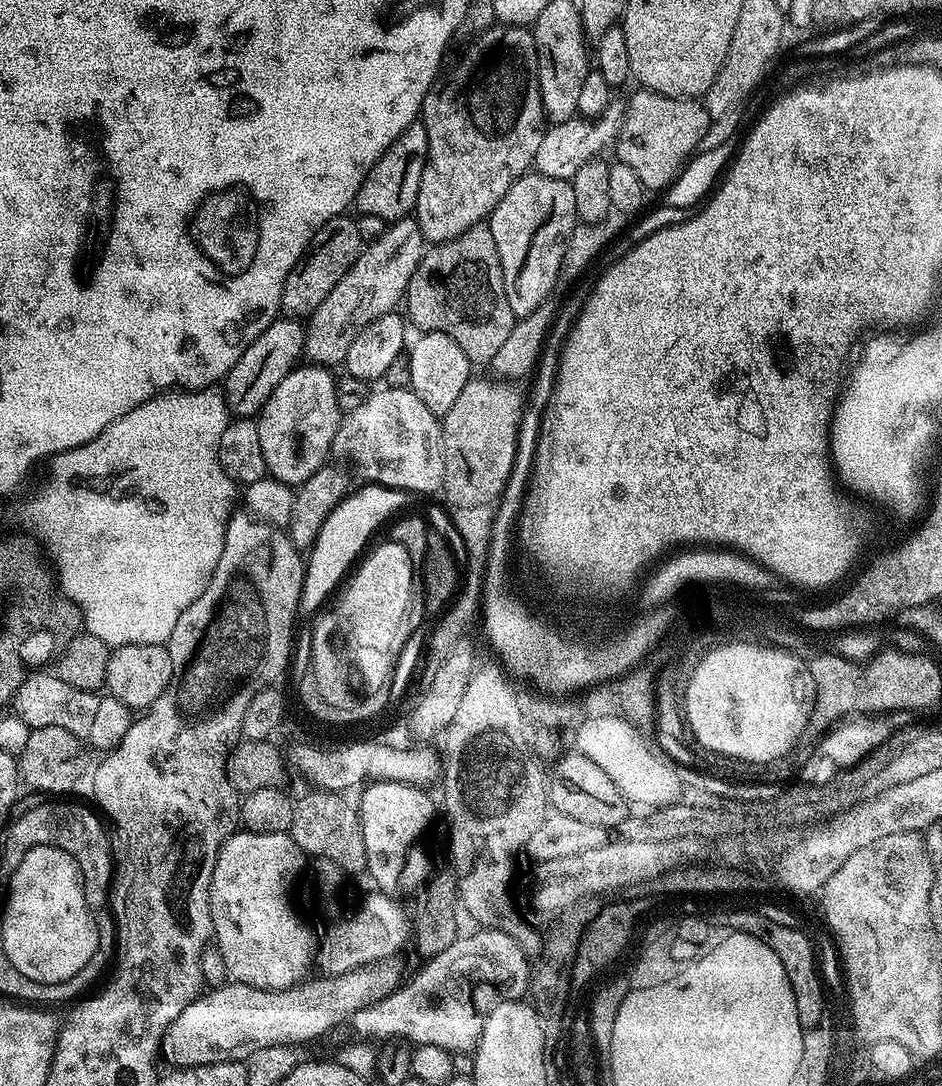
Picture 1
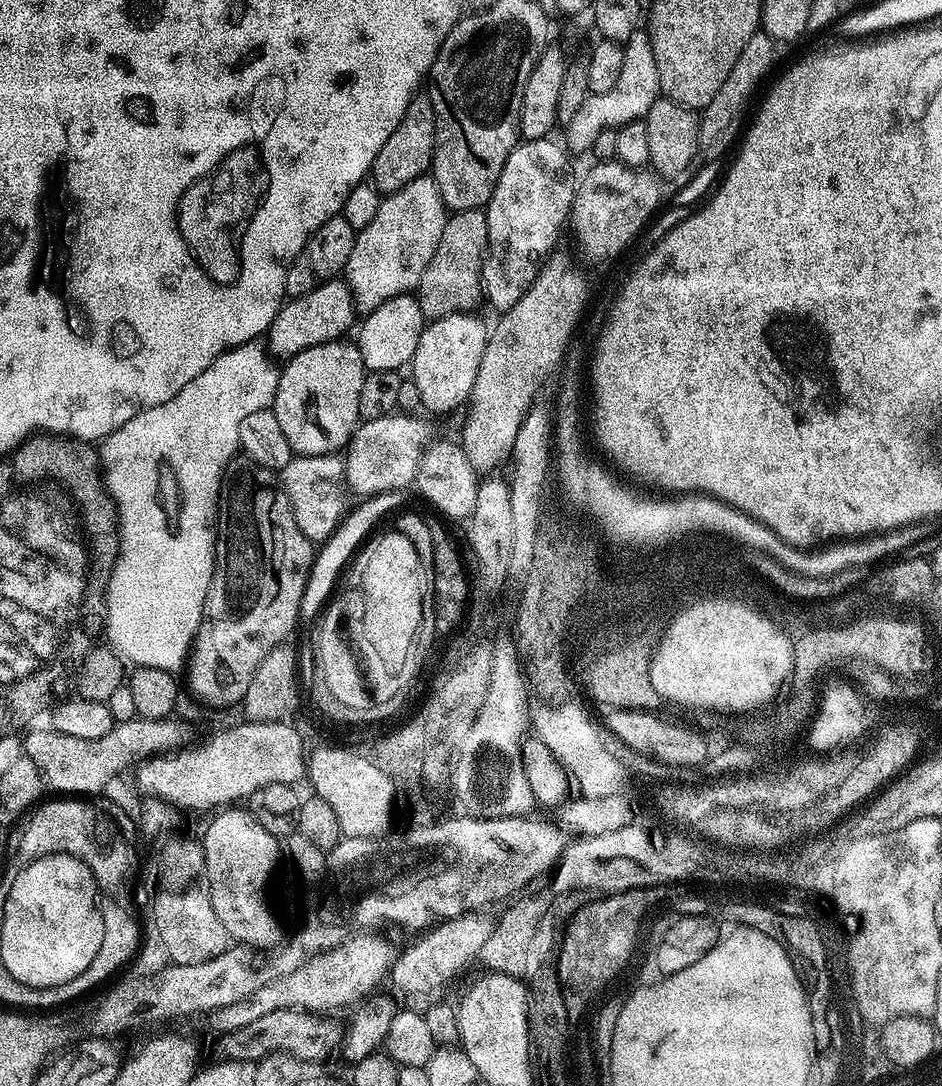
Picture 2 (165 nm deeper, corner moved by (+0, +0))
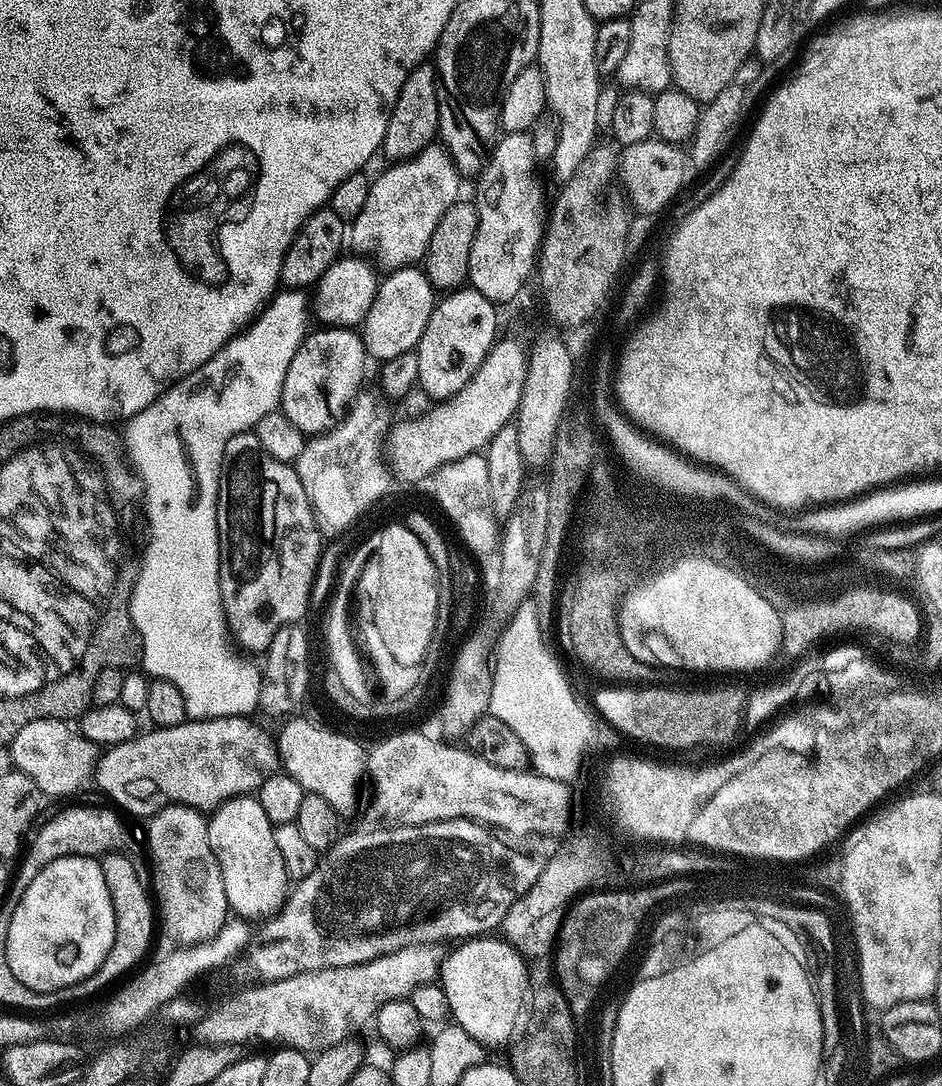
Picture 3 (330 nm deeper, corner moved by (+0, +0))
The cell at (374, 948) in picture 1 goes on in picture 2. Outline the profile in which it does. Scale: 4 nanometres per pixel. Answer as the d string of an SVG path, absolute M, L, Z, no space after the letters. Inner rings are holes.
M355 936L336 948L305 958L294 970L274 977L266 982L266 986L254 990L254 994L246 994L246 998L239 1002L230 1002L230 1006L216 1009L210 1016L216 1033L242 1030L242 1026L250 1026L250 1022L263 1018L265 1014L274 1014L274 1010L302 1008L305 1012L332 1014L335 1008L359 1005L379 989L376 987L380 979L389 975L398 952L384 936Z

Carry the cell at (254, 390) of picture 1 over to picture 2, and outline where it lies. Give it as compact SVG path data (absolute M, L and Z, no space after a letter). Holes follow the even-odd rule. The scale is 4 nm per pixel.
M340 278L325 280L310 294L291 297L281 304L280 313L266 333L267 351L272 356L291 358L302 350L310 350L310 346L322 346L332 340L339 340L351 326L352 316L354 317L354 305L347 283Z

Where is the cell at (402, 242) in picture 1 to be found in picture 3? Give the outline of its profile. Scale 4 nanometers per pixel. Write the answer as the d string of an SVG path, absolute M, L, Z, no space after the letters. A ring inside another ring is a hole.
M439 143L427 144L421 152L409 160L401 160L388 166L380 177L370 183L370 194L366 194L366 206L350 221L350 248L356 254L365 257L376 256L379 267L384 270L395 270L416 266L423 261L426 250L430 246L430 234L434 234L434 226L438 226L438 218L446 214L453 202L461 199L460 183L462 177L456 169L451 153Z

